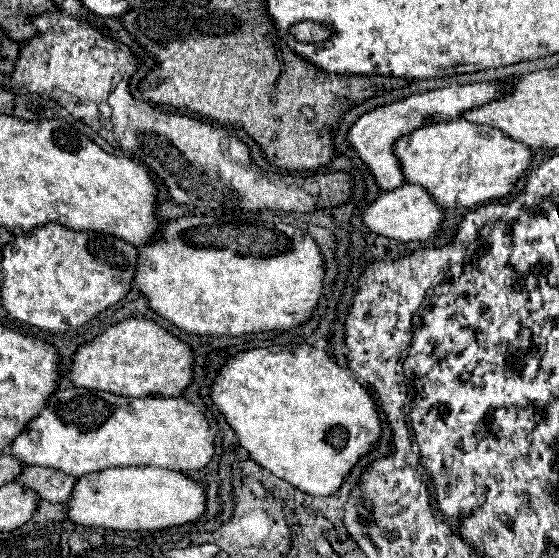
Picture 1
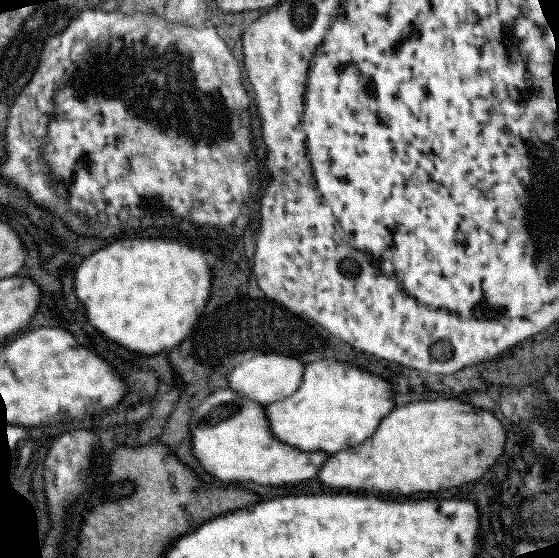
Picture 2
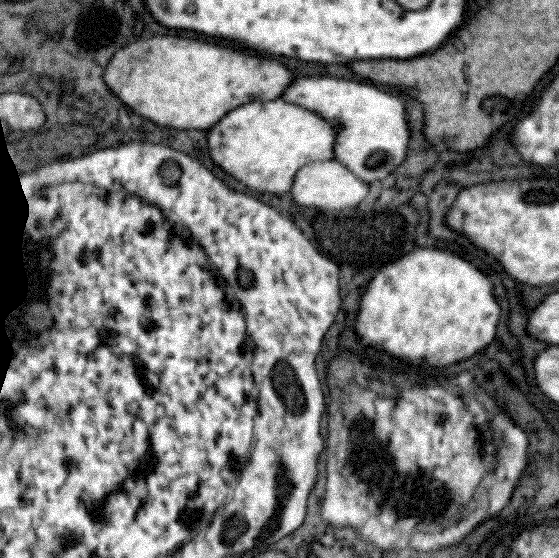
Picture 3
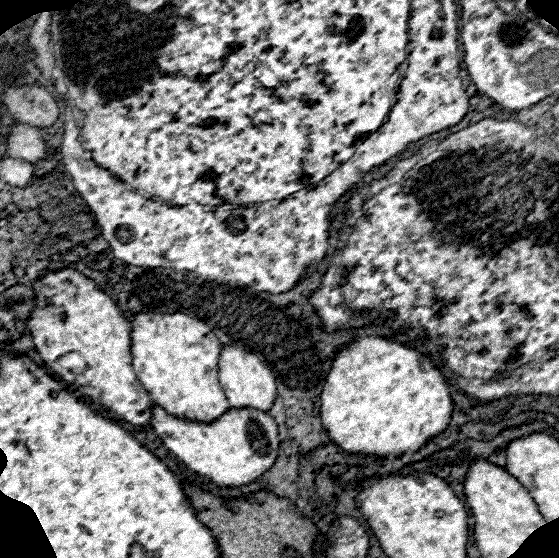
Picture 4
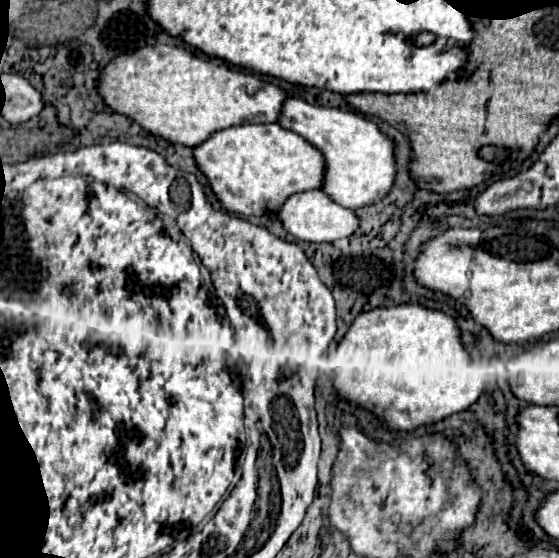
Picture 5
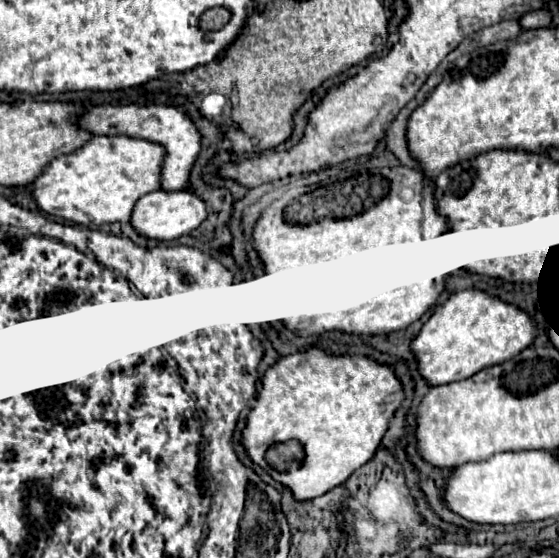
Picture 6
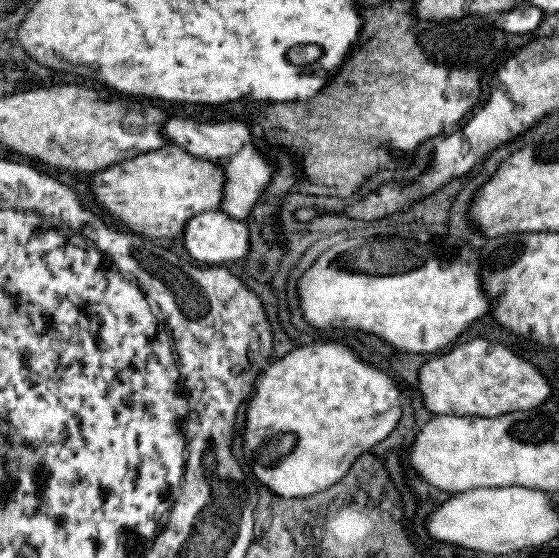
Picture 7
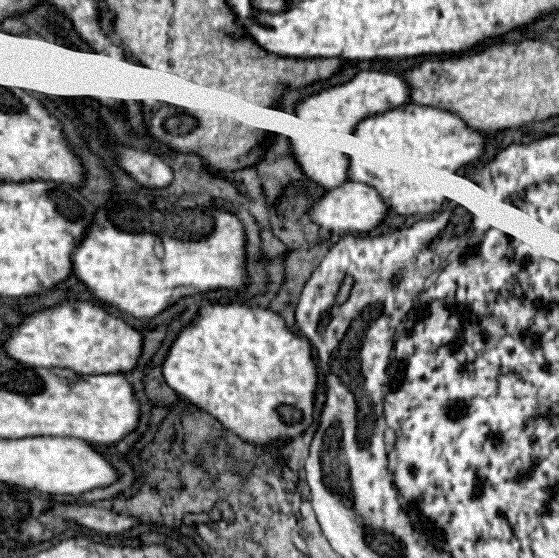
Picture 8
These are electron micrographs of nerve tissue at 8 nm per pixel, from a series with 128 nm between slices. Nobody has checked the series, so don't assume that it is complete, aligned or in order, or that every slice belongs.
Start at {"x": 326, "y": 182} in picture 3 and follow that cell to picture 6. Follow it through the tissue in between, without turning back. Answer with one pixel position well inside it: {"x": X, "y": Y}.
{"x": 164, "y": 216}

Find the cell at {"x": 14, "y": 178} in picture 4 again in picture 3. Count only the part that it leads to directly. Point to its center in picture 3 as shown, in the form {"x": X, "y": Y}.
{"x": 23, "y": 113}

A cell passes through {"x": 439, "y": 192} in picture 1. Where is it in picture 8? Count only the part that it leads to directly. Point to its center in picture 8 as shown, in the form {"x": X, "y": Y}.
{"x": 417, "y": 149}

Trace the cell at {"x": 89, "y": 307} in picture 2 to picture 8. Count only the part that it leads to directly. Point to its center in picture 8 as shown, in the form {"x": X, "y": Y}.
{"x": 236, "y": 363}

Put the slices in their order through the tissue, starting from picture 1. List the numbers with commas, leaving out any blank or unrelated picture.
1, 6, 7, 8, 5, 3, 2, 4

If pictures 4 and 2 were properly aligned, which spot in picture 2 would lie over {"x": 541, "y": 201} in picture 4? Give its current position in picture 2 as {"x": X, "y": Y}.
{"x": 132, "y": 60}

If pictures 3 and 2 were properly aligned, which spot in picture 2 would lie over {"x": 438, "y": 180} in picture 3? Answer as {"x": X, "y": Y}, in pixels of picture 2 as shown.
{"x": 184, "y": 398}

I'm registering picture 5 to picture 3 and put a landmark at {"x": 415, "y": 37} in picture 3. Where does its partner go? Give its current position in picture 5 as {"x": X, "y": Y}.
{"x": 444, "y": 77}

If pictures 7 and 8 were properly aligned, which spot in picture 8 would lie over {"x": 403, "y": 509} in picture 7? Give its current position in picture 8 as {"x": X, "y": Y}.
{"x": 175, "y": 469}

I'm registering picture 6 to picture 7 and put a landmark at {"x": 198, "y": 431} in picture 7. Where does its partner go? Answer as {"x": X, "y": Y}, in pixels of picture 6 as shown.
{"x": 229, "y": 437}

